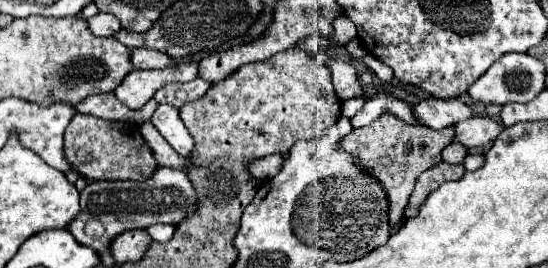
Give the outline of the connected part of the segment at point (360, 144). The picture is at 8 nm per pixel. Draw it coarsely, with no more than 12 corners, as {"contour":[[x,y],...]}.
{"contour":[[380,117],[340,147],[386,193],[398,225],[416,179],[440,163],[454,127]]}

